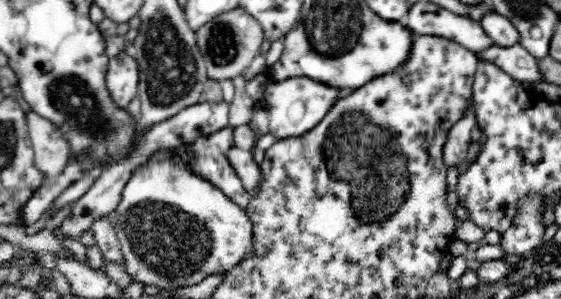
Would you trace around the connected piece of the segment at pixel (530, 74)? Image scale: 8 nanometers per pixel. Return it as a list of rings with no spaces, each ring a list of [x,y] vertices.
[[[520,43],[509,48],[494,45],[478,56],[479,59],[493,61],[502,71],[523,83],[545,81],[539,70],[539,60],[530,55]]]

